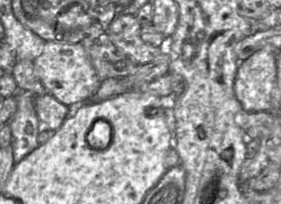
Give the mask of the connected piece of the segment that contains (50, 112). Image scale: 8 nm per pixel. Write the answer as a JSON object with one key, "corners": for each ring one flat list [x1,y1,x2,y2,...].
{"corners":[[41,92,34,98,35,110,39,119,39,132,55,132,71,114,71,108,59,102,49,92]]}

